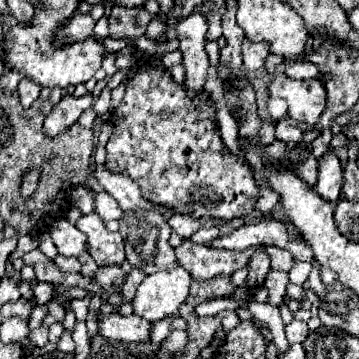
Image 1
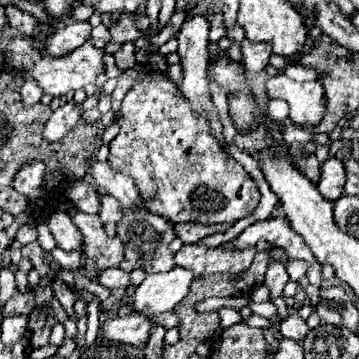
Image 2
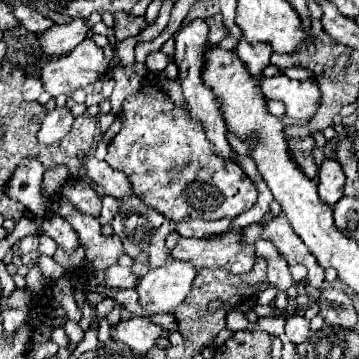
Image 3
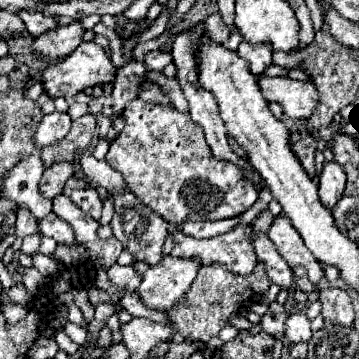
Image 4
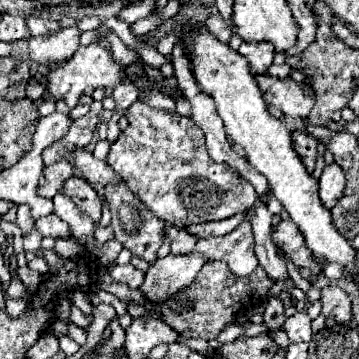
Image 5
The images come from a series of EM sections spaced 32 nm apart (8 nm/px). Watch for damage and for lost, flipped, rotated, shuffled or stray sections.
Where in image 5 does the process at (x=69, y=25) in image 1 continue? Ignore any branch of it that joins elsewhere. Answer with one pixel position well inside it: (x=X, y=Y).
(x=52, y=49)

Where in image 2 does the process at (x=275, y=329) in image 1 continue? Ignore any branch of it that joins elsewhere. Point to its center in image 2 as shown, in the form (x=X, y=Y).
(x=267, y=309)

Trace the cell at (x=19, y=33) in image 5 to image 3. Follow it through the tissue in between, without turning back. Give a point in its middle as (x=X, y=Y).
(x=5, y=20)

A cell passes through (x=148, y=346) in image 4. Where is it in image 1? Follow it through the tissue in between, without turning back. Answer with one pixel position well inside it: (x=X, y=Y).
(x=113, y=326)

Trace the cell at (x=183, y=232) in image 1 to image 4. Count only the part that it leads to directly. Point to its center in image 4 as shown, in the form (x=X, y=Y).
(x=198, y=230)

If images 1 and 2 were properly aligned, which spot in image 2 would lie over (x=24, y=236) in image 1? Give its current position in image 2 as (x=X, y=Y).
(x=23, y=227)

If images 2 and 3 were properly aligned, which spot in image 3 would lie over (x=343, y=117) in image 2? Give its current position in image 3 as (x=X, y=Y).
(x=339, y=113)

